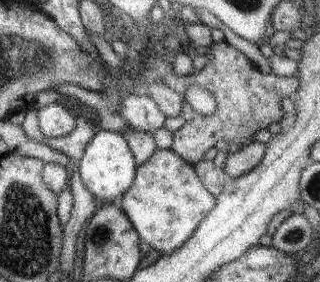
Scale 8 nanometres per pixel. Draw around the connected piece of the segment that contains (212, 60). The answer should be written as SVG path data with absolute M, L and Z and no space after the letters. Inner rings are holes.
M225 40L224 42L220 42L220 43L211 43L209 45L208 48L205 48L202 50L202 52L204 53L204 55L206 56L206 64L203 67L203 70L201 73L196 72L196 73L191 73L188 74L186 76L177 76L174 75L172 73L172 66L169 63L166 63L165 61L162 61L158 56L158 54L155 54L153 52L151 53L147 53L146 54L146 58L143 60L142 62L140 62L140 64L137 64L136 68L138 68L138 75L135 76L133 74L129 74L131 78L133 78L135 80L135 85L137 85L137 89L138 90L143 90L143 88L145 86L147 86L148 84L151 84L152 82L160 82L161 84L164 84L165 86L168 86L168 88L170 88L173 92L176 92L178 95L181 96L182 100L183 100L183 105L181 108L181 115L185 118L186 121L184 121L184 125L182 125L182 128L176 130L176 132L173 132L173 137L172 137L172 144L171 147L169 148L172 152L174 152L181 160L184 160L186 163L190 163L192 166L194 166L194 164L198 163L200 160L202 161L202 158L205 154L205 152L208 150L208 148L212 148L212 146L214 146L215 142L218 142L218 140L223 140L225 143L230 144L230 142L234 142L234 144L242 144L243 146L246 146L246 144L250 144L250 141L252 140L252 136L253 134L257 131L257 130L267 130L268 126L270 126L270 124L272 124L272 122L278 122L280 120L280 118L282 118L283 115L283 111L282 111L282 106L280 105L281 100L283 99L283 97L287 97L288 99L292 99L295 96L296 90L298 89L299 86L299 80L298 78L296 78L296 76L294 77L278 77L273 75L272 73L270 74L260 74L260 72L258 72L256 70L256 68L253 66L252 63L249 62L249 60L242 55L240 52L238 52L238 50L235 50L232 46L230 46L230 44L228 44ZM191 84L200 84L202 85L202 88L204 90L206 90L213 98L215 101L215 106L217 107L214 111L214 113L212 113L212 115L204 115L202 116L201 114L195 113L191 107L185 103L184 99L183 99L183 94L185 92L185 89L191 85Z

